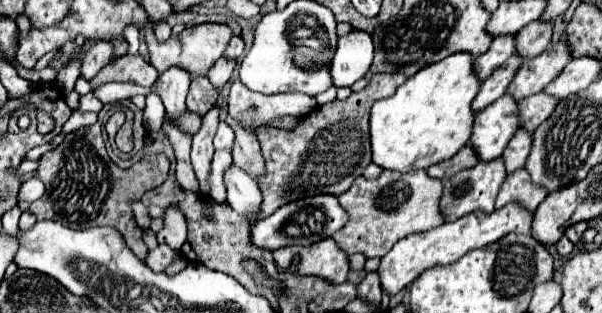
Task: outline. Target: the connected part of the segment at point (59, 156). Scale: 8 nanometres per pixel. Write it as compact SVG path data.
M96 122L94 126L84 126L64 136L62 144L58 144L38 160L34 176L46 184L46 192L40 200L32 202L28 210L38 220L56 220L72 228L112 226L124 236L136 258L146 258L142 256L142 250L148 252L148 248L142 240L142 228L136 224L132 204L138 202L144 192L160 186L166 180L166 174L168 158L162 153L156 157L142 156L140 162L126 170L114 164L104 148L100 122Z

